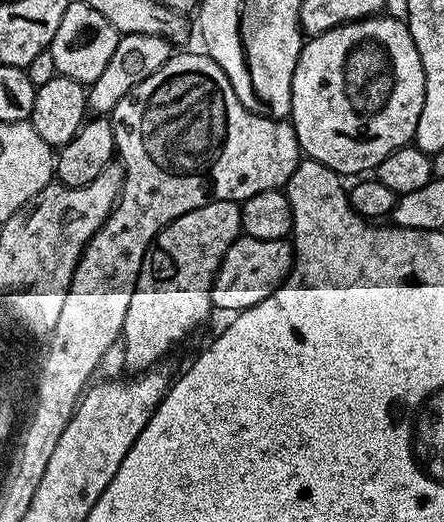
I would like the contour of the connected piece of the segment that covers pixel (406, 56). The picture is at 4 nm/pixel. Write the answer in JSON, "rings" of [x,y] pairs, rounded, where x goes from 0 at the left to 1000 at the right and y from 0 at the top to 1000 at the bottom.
{"rings":[[[842,31],[836,34],[811,34],[806,42],[784,42],[770,50],[757,50],[736,61],[727,61],[718,69],[694,75],[694,79],[680,86],[678,105],[673,107],[673,123],[664,123],[664,138],[660,140],[660,151],[655,153],[655,232],[660,236],[660,249],[669,255],[669,272],[676,276],[680,289],[685,289],[694,301],[707,303],[712,310],[723,310],[736,322],[745,322],[757,330],[757,333],[766,333],[770,337],[784,337],[784,333],[804,333],[795,337],[813,337],[820,335],[813,333],[820,326],[831,326],[831,330],[847,328],[849,316],[854,316],[854,312],[860,310],[872,297],[881,291],[890,291],[901,280],[923,278],[923,274],[930,272],[930,255],[935,253],[935,245],[944,238],[944,215],[953,215],[953,199],[957,197],[957,148],[953,146],[953,123],[944,115],[944,100],[935,92],[935,77],[926,69],[919,48],[914,48],[901,33],[896,33],[899,36],[867,33],[869,31]]]}

